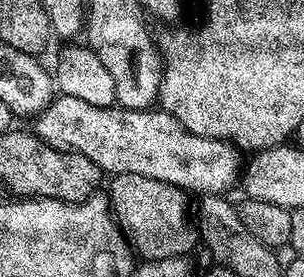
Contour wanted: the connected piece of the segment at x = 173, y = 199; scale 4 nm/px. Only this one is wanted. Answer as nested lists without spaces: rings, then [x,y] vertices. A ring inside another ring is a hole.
[[[117,173],[110,178],[109,200],[115,221],[128,246],[143,261],[161,261],[187,257],[200,244],[196,226],[187,218],[187,197],[184,190],[161,179],[145,179],[145,175]]]

